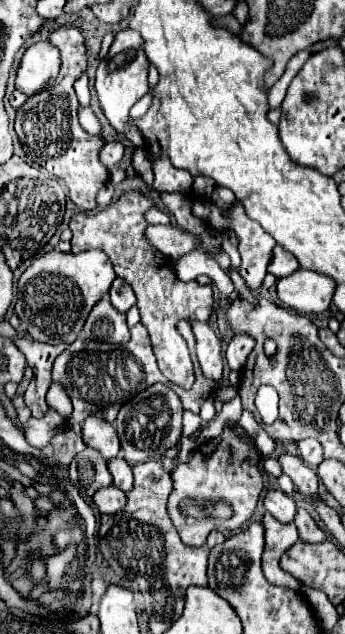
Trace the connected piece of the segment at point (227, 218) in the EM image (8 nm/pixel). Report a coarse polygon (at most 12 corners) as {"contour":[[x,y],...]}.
{"contour":[[193,201],[193,213],[217,233],[239,239],[241,269],[251,291],[267,273],[275,239],[245,215]]}

